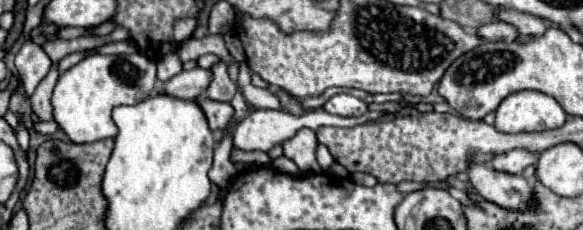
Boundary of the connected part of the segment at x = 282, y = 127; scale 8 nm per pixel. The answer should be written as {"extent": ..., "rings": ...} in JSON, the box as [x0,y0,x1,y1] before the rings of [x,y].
{"extent":[233,109,383,151],"rings":[[[255,109],[251,111],[239,125],[237,129],[233,131],[233,145],[241,151],[269,151],[273,149],[275,145],[281,145],[283,141],[291,139],[301,127],[309,127],[309,129],[317,129],[321,125],[337,125],[337,127],[353,127],[353,125],[359,125],[359,123],[367,123],[367,121],[373,121],[377,117],[381,117],[383,113],[379,111],[367,111],[365,115],[361,117],[339,117],[339,115],[331,115],[327,111],[311,111],[307,115],[291,115],[291,113],[285,113],[285,111],[273,111],[273,109]]]}

